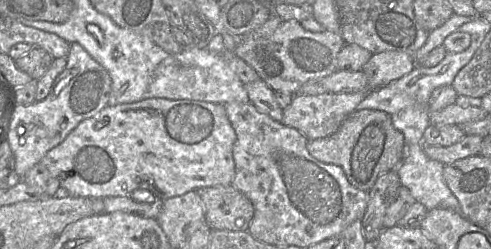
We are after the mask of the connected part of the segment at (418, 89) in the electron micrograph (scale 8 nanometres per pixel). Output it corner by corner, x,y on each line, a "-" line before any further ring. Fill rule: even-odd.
471,44
463,54
447,52
443,60
434,67
416,66
402,78
371,92
358,104
356,110
379,110
389,114
393,126
404,135
406,144
421,144
424,131
430,125
429,99
433,90
441,86
452,86
455,76
474,53

